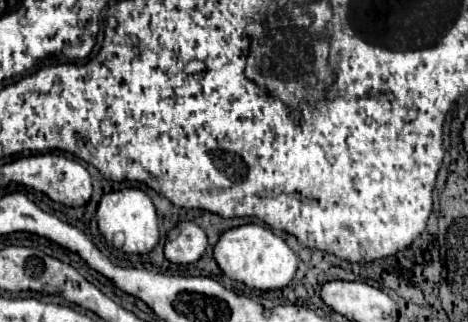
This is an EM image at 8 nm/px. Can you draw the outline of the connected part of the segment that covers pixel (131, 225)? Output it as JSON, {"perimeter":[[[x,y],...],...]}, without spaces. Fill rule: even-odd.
{"perimeter":[[[125,187],[117,189],[111,193],[105,193],[99,201],[97,207],[97,221],[99,221],[99,231],[107,241],[121,231],[125,233],[125,253],[147,253],[159,243],[159,221],[157,221],[157,211],[149,195],[137,187]]]}

